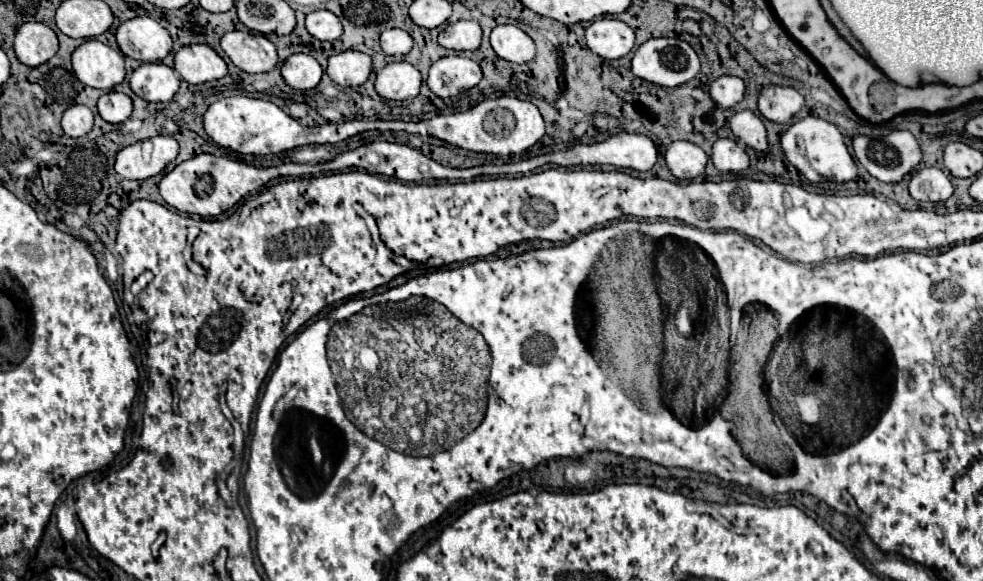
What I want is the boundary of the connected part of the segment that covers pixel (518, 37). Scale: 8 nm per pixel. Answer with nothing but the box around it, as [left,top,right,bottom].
[490,25,536,63]

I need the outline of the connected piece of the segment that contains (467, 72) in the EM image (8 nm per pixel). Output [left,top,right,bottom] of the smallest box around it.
[426,55,482,99]

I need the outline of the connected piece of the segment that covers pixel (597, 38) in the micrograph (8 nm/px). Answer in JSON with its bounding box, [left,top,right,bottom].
[586,19,634,59]

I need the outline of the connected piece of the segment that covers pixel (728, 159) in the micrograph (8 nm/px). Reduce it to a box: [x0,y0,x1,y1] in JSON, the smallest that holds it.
[710,139,750,173]

